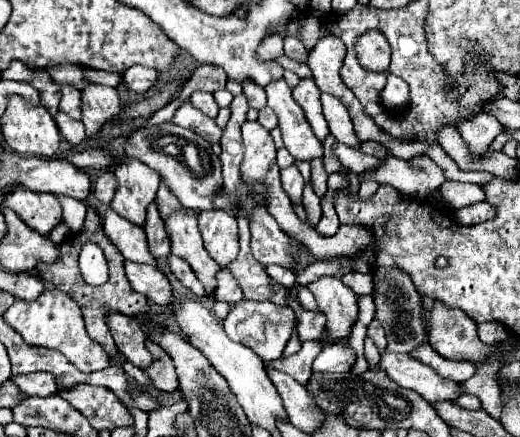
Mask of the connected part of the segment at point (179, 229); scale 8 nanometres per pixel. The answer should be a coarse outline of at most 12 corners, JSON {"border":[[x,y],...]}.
{"border":[[165,183],[155,203],[171,253],[185,259],[211,297],[221,267],[207,255],[197,213]]}

